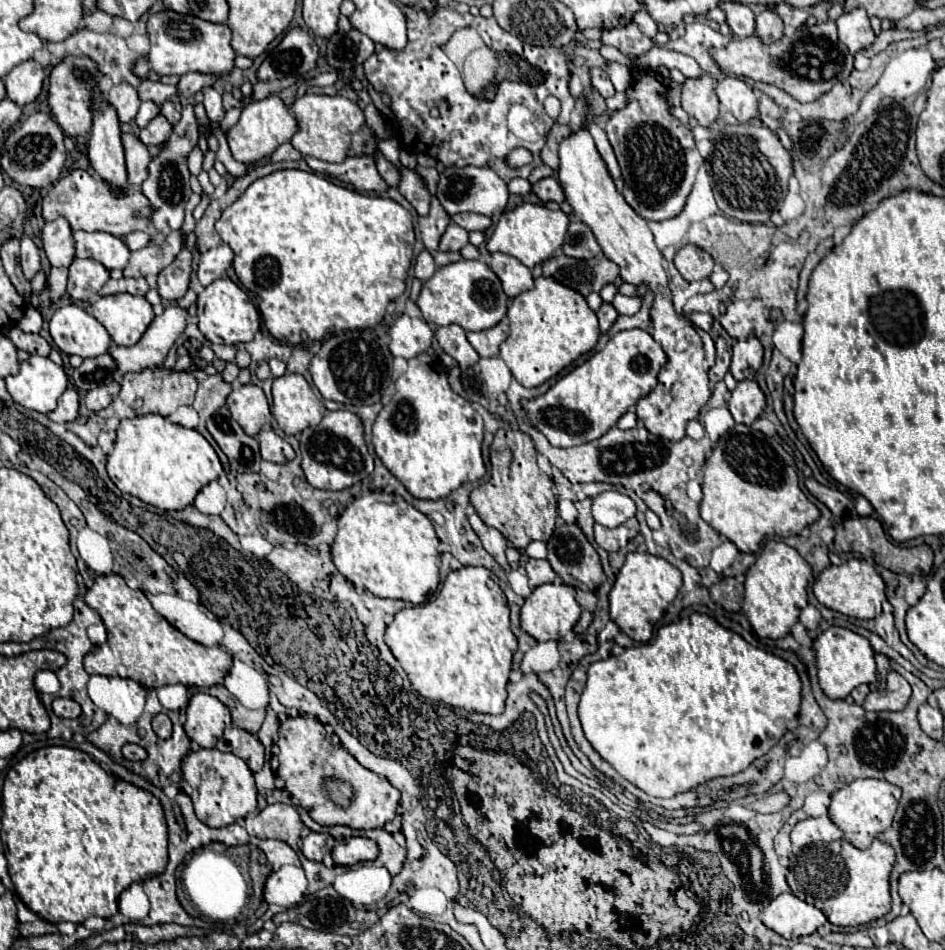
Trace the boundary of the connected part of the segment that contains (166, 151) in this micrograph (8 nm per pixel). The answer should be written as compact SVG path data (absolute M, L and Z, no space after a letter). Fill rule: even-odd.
M186 104L182 110L182 120L174 126L172 136L160 148L160 152L150 160L148 178L142 182L142 194L146 194L150 202L150 210L154 210L152 226L158 234L168 236L172 230L178 230L184 222L184 208L192 196L190 188L190 170L188 170L188 154L198 144L198 122L194 116L194 106Z

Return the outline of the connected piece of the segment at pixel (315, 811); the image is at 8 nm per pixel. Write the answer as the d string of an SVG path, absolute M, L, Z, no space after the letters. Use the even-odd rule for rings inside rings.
M304 716L288 718L286 722L280 724L278 734L280 734L278 738L280 766L276 774L284 780L286 790L300 802L300 806L304 806L310 812L310 816L318 824L324 826L344 824L350 828L368 830L368 828L382 828L386 822L394 820L394 816L397 815L396 808L400 804L400 792L386 778L358 764L356 758L346 754L346 750L340 744L330 742L322 722ZM326 782L328 782L330 798L326 796ZM344 782L348 782L354 788L354 796L352 796L352 788Z

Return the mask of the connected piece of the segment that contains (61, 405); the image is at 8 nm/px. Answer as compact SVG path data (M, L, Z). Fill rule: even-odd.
M68 388L60 398L58 398L58 406L56 406L56 410L52 410L50 414L48 414L48 418L52 420L52 422L70 422L70 420L74 420L76 416L78 416L78 392L74 390L74 388Z

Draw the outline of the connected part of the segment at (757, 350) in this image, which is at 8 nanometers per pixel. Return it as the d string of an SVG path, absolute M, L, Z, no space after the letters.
M750 336L750 338L738 340L732 348L732 364L730 364L732 376L736 380L750 378L762 366L762 356L764 356L764 348L758 342L758 338Z

